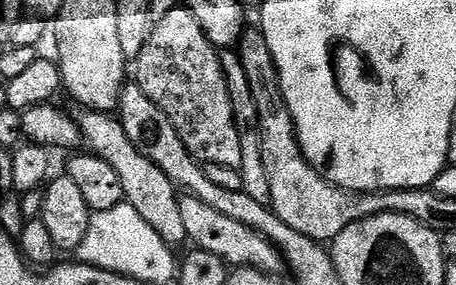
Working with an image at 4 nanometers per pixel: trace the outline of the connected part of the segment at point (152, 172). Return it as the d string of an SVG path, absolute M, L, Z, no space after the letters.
M85 109L79 114L78 124L83 144L97 157L106 159L110 167L114 167L114 172L122 183L126 204L134 207L134 211L138 211L138 215L142 215L142 219L146 219L146 223L150 223L150 227L154 227L154 231L162 235L165 243L173 247L185 244L180 214L181 194L175 183L163 173L162 167L150 163L150 159L146 159L146 155L142 155L142 151L138 151L134 143L130 143L130 135L126 135L122 123L115 116Z

